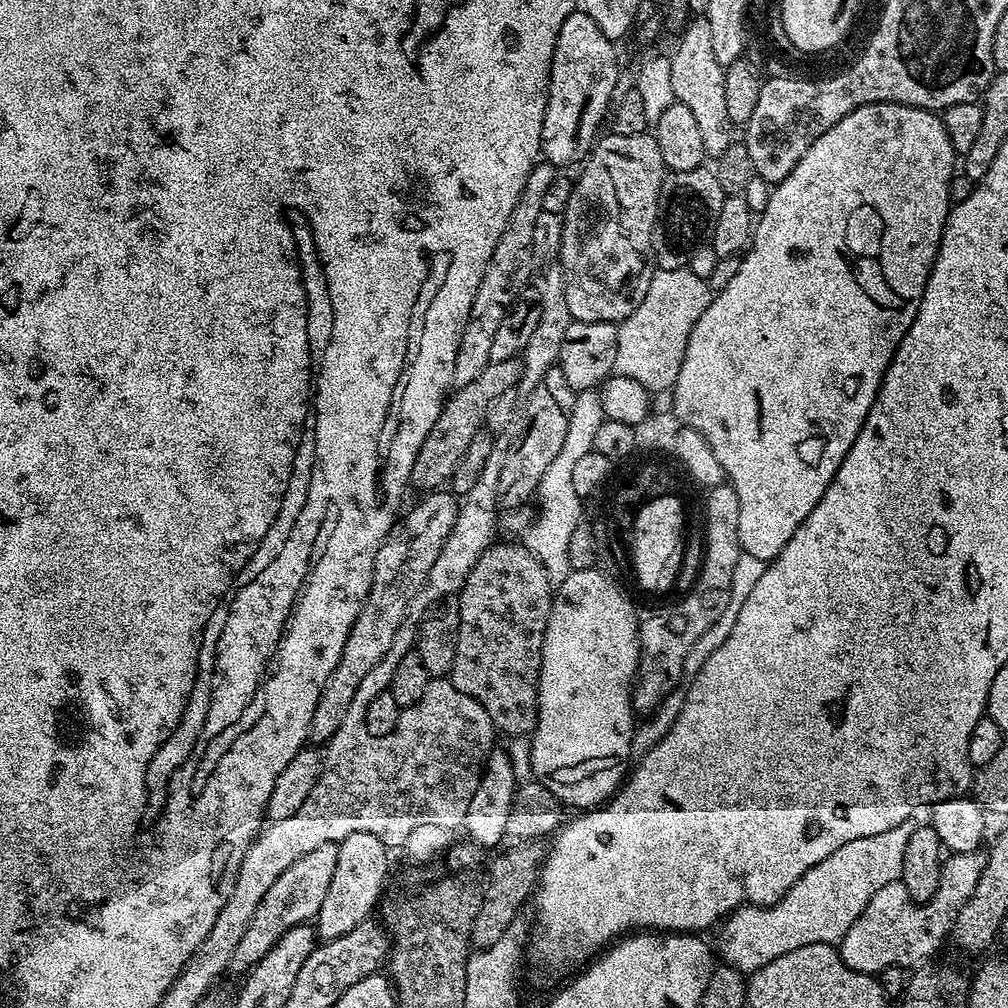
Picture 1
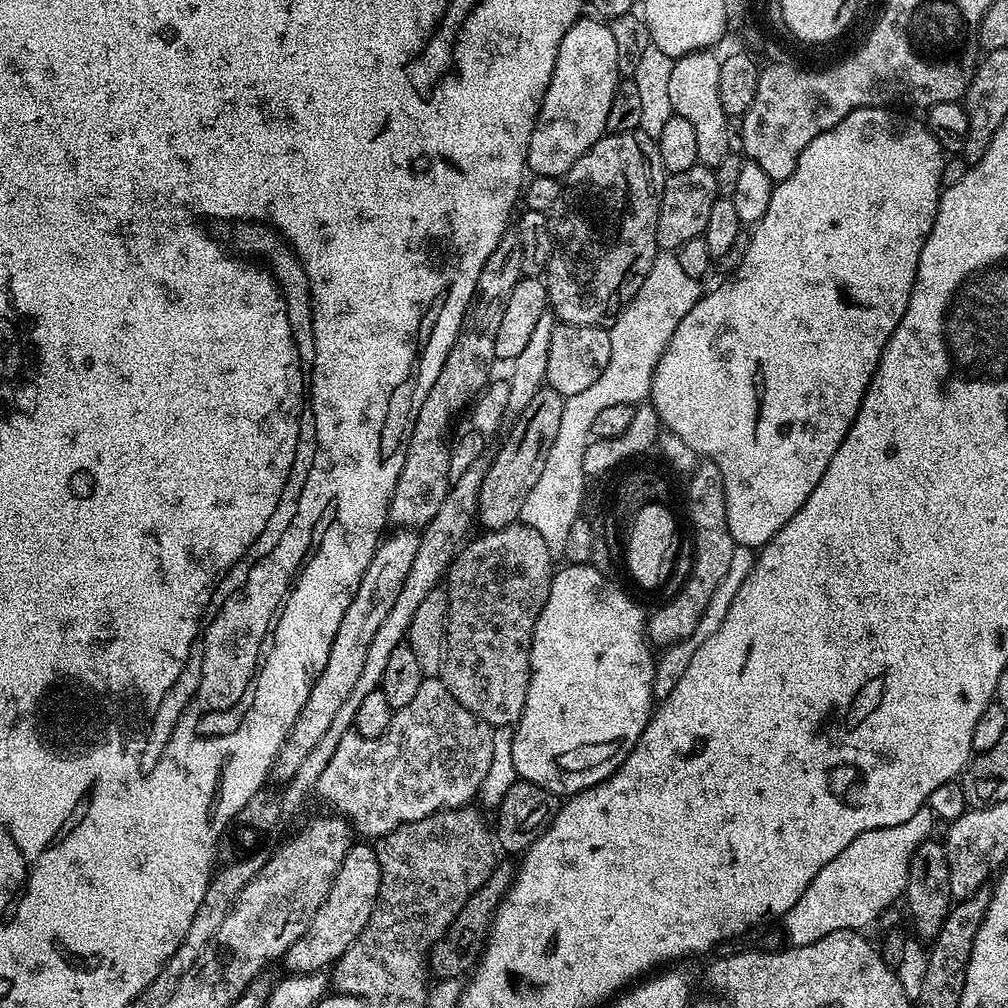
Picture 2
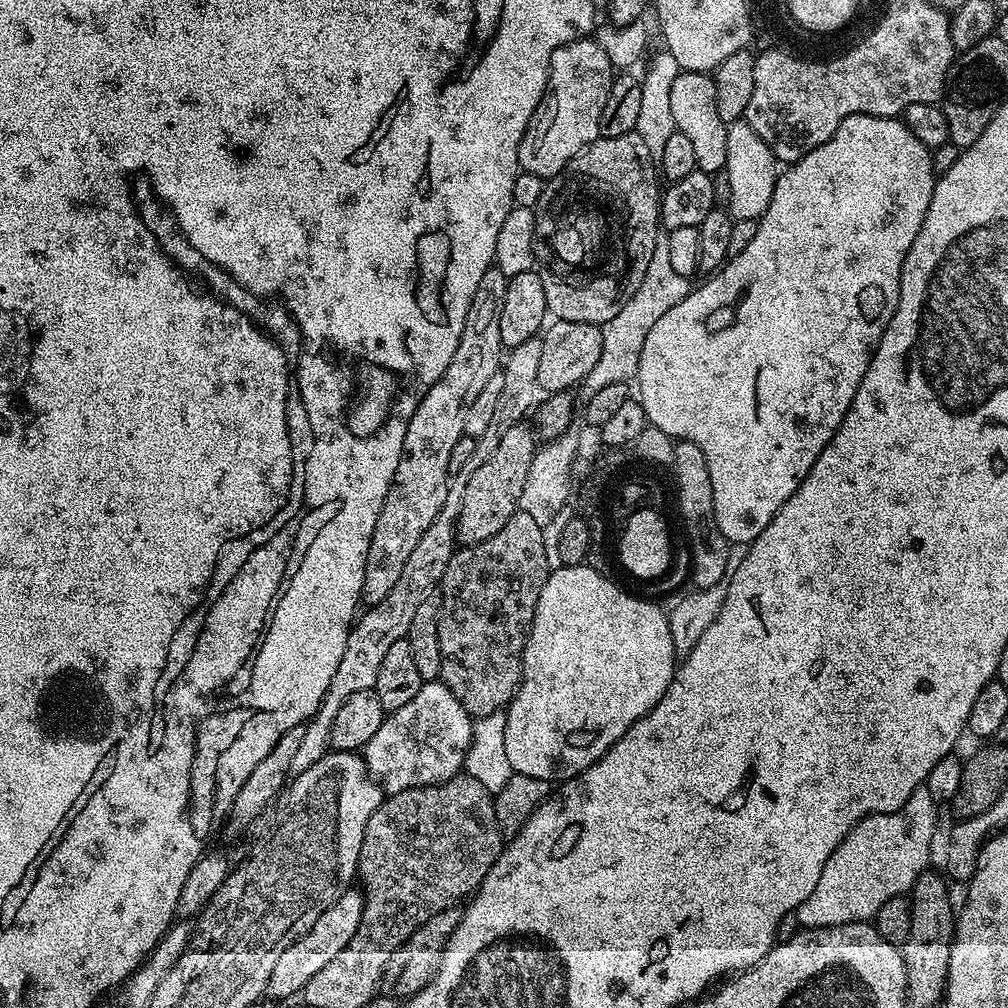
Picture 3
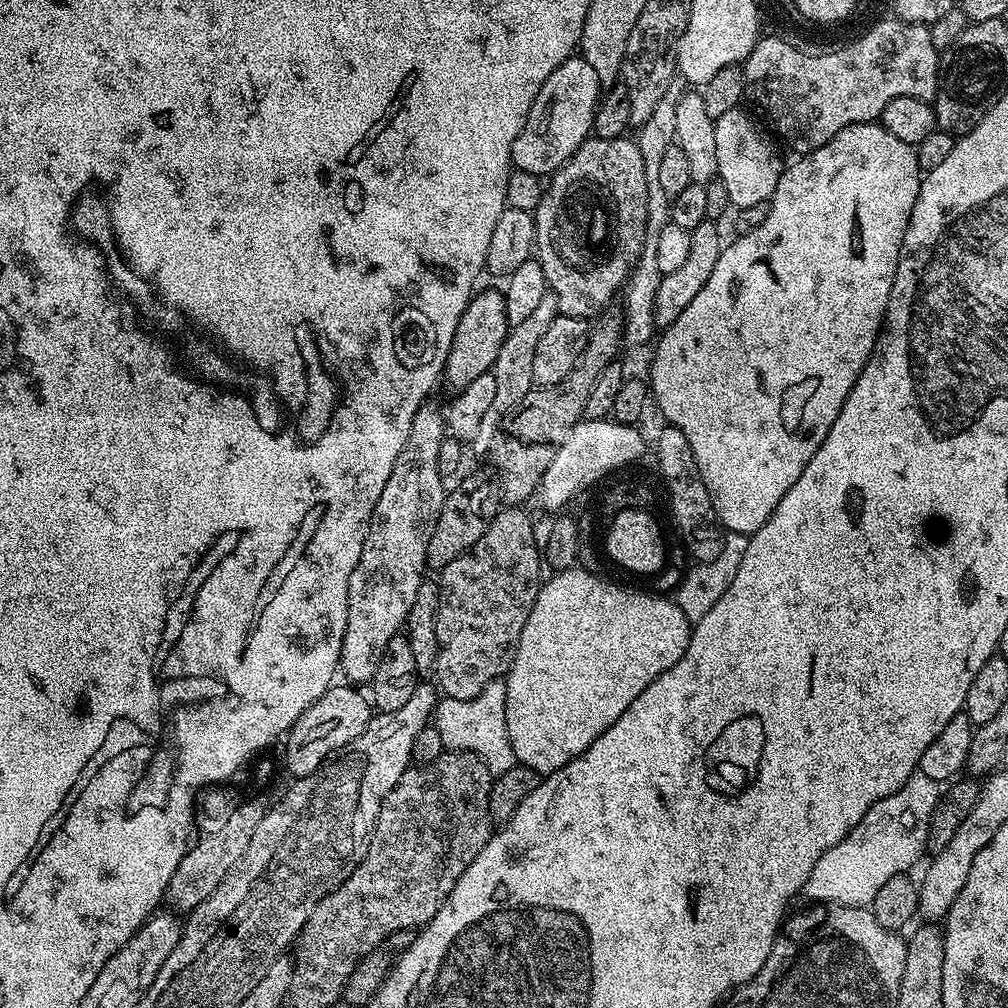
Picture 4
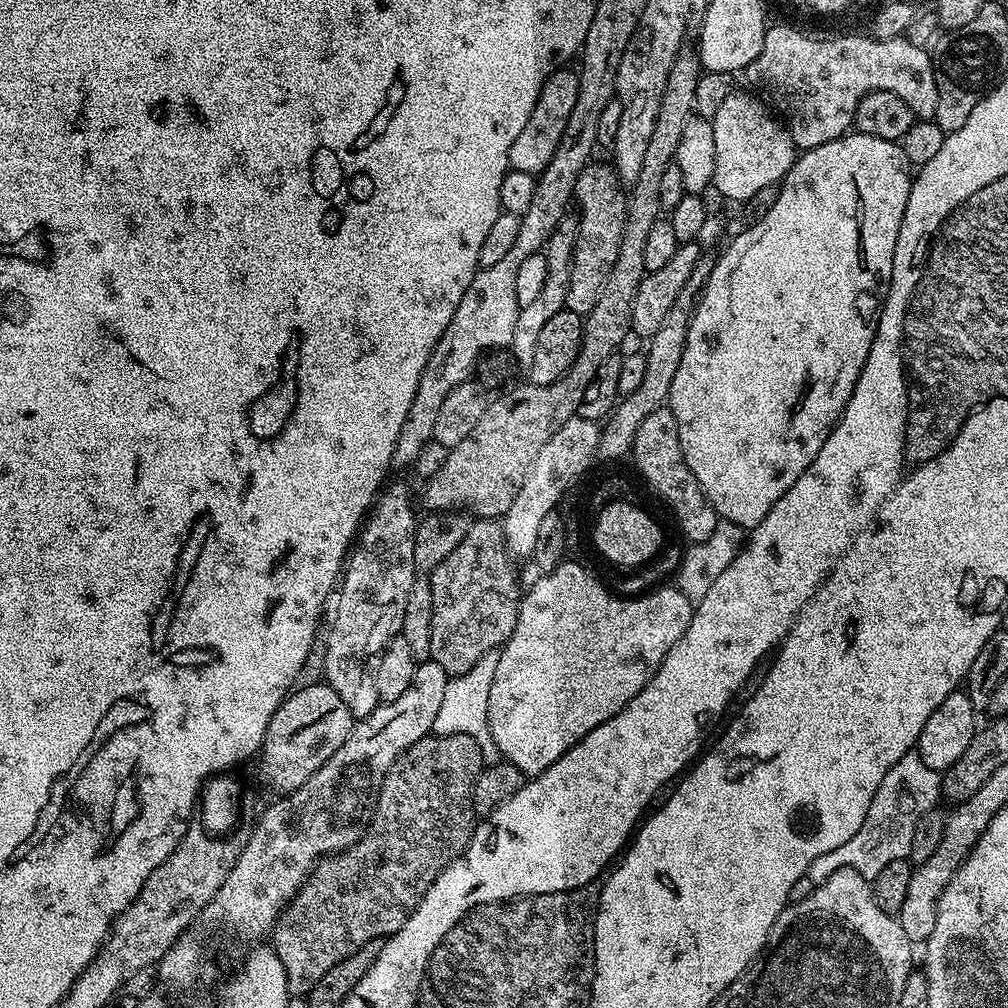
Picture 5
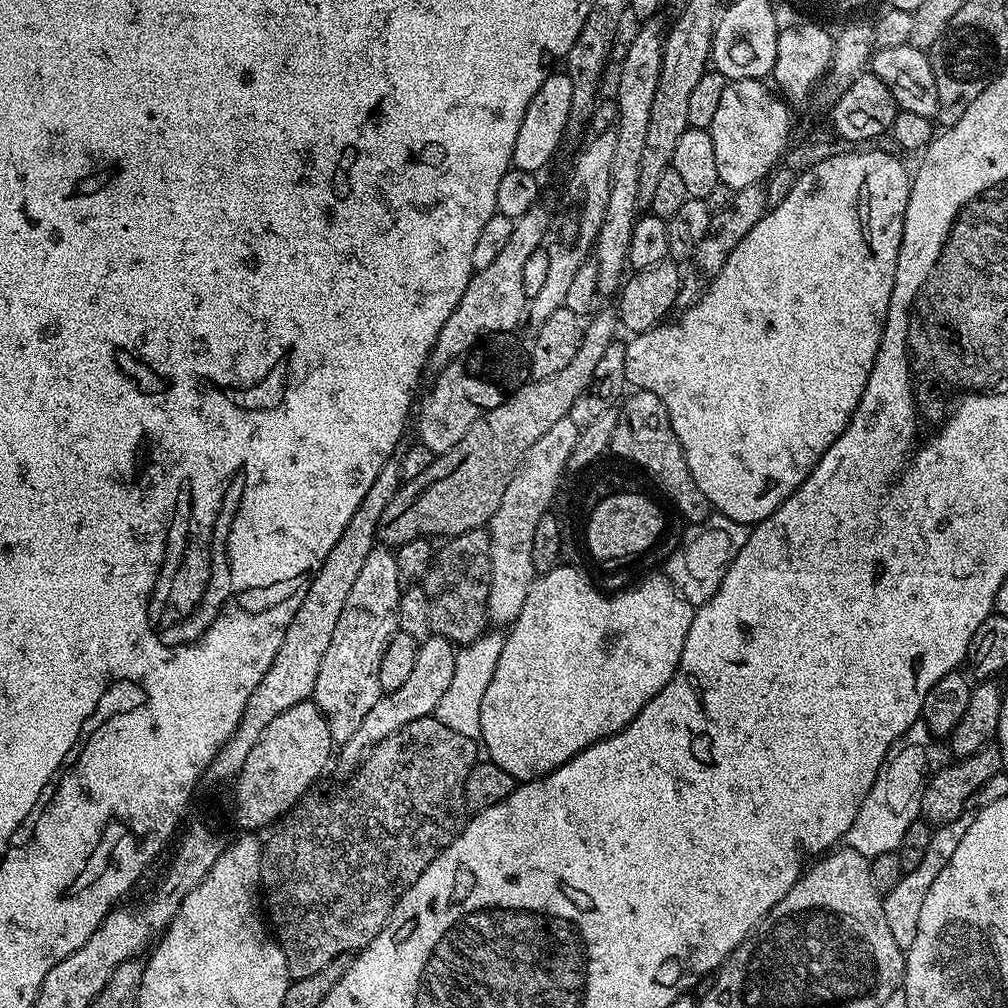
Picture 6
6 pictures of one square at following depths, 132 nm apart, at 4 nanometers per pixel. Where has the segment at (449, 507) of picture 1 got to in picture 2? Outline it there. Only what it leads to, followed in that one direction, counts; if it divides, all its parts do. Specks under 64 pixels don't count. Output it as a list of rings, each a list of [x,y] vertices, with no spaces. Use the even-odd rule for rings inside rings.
[[[396,530],[393,536],[381,539],[376,548],[374,558],[370,558],[370,566],[366,566],[366,574],[362,574],[362,582],[358,582],[358,590],[346,606],[346,614],[342,614],[342,622],[338,626],[338,634],[334,634],[334,646],[330,646],[330,658],[326,658],[326,666],[322,674],[310,686],[310,694],[298,718],[294,718],[294,726],[282,742],[282,750],[278,750],[278,758],[272,763],[270,773],[273,781],[287,782],[298,774],[299,764],[318,746],[322,734],[331,725],[337,711],[342,706],[346,694],[350,694],[359,676],[362,675],[362,665],[366,662],[366,654],[370,651],[370,642],[378,631],[378,626],[386,619],[386,614],[394,606],[394,598],[402,591],[406,576],[410,574],[410,566],[414,563],[414,554],[418,554],[419,535],[412,530]]]

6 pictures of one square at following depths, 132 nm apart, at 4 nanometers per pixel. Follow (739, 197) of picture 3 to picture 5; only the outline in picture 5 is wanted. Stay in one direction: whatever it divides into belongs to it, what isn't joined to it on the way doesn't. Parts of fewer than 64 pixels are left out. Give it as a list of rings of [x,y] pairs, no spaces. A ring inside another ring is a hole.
[[[734,90],[711,120],[714,126],[712,183],[722,190],[728,202],[743,202],[758,194],[758,190],[763,190],[765,186],[779,185],[792,169],[792,163],[798,155],[796,143],[787,127],[773,115],[769,105],[763,99],[760,100],[755,100],[748,92]]]

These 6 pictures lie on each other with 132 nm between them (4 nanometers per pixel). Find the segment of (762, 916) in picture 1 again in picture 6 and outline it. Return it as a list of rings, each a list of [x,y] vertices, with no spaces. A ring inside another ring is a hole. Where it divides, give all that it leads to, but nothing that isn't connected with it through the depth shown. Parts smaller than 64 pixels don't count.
[[[924,722],[911,724],[906,734],[893,742],[878,770],[874,786],[870,786],[870,794],[866,794],[850,830],[844,836],[843,843],[847,847],[869,858],[899,849],[907,828],[920,816],[922,794],[934,768],[932,759],[940,752],[936,742],[937,737]]]

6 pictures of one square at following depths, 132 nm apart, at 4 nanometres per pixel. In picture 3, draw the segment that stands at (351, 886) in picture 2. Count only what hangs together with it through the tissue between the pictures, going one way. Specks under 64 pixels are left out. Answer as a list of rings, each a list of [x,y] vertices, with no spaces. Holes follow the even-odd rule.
[[[352,891],[341,892],[340,897],[331,906],[322,910],[322,914],[318,914],[318,922],[314,922],[314,926],[310,926],[306,934],[302,934],[294,943],[286,946],[286,950],[282,950],[282,955],[278,958],[274,970],[270,970],[267,991],[269,997],[273,996],[276,1000],[288,1000],[295,992],[296,995],[303,993],[306,982],[310,982],[310,978],[314,978],[314,974],[318,974],[322,966],[326,966],[334,958],[338,958],[342,950],[346,950],[350,938],[354,938],[358,930],[358,922],[362,920],[364,909],[363,891]]]

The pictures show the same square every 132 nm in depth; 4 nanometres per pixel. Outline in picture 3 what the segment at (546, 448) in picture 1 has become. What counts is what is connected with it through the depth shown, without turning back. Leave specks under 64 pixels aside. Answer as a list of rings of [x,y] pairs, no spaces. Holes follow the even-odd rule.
[[[528,422],[515,424],[502,434],[502,442],[498,442],[498,450],[486,458],[486,466],[474,470],[474,478],[470,478],[466,486],[462,510],[456,519],[456,539],[461,545],[486,542],[486,538],[494,538],[494,534],[510,522],[519,509],[522,486],[526,486],[526,474],[530,471],[530,462],[534,462],[537,447],[538,436],[533,425]]]

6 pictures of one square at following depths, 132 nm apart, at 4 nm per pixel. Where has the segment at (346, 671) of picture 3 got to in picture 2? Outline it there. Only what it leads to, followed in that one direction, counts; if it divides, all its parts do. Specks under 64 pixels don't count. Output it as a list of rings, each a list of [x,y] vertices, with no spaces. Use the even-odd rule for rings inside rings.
[[[487,455],[480,456],[466,470],[466,474],[462,474],[462,478],[455,480],[446,494],[446,502],[442,502],[442,506],[438,506],[438,514],[434,514],[434,518],[430,518],[430,522],[425,524],[419,533],[418,554],[414,554],[414,563],[410,566],[410,574],[406,576],[406,582],[402,586],[398,598],[394,598],[394,606],[390,610],[390,614],[386,614],[385,621],[382,622],[382,626],[378,626],[378,631],[374,634],[373,641],[370,642],[370,651],[366,654],[365,664],[362,665],[362,675],[359,676],[358,683],[350,689],[350,694],[346,694],[333,722],[326,729],[326,734],[322,734],[322,739],[318,742],[318,746],[314,746],[314,750],[324,750],[324,752],[330,750],[330,755],[333,755],[338,742],[342,740],[345,733],[353,729],[358,706],[362,706],[363,700],[371,692],[379,689],[382,673],[386,671],[386,661],[390,658],[390,653],[399,644],[405,643],[410,630],[410,621],[414,618],[418,606],[426,598],[426,594],[430,594],[445,579],[448,567],[455,559],[458,549],[469,537],[468,531],[471,530],[472,524],[474,528],[474,521],[478,516],[478,494],[489,463]]]

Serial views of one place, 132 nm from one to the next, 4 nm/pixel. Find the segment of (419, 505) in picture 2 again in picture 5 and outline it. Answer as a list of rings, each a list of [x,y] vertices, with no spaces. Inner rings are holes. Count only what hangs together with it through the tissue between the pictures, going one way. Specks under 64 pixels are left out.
[[[391,484],[387,485],[383,495],[375,501],[370,515],[363,521],[358,543],[351,549],[342,569],[335,597],[336,613],[332,616],[332,629],[328,632],[328,645],[324,648],[323,679],[336,691],[338,698],[346,702],[356,718],[369,716],[381,703],[378,686],[374,686],[374,674],[384,647],[401,635],[406,598],[410,598],[412,584],[418,578],[414,566],[414,534],[418,515],[412,509],[412,496],[407,486]]]

